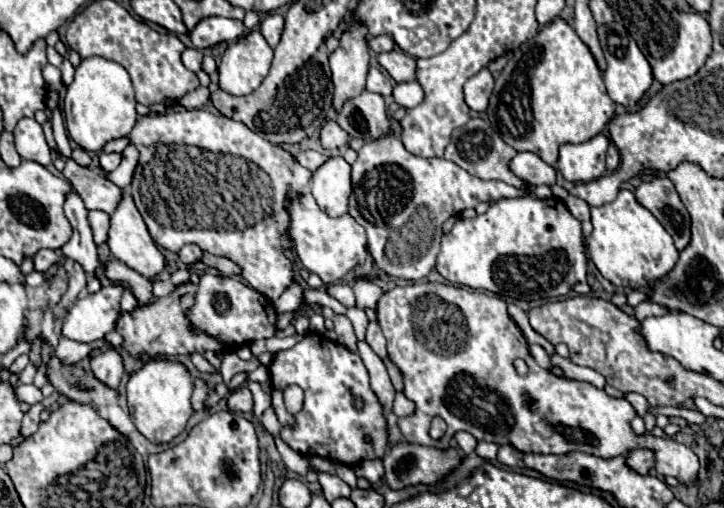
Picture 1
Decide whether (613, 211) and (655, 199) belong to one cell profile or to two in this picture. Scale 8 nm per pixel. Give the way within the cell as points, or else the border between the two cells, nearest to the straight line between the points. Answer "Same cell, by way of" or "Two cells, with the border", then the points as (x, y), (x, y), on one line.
Two cells, with the border (634, 191), (638, 202), (644, 208), (650, 210), (658, 219), (658, 222), (664, 226), (666, 232), (672, 236), (672, 240), (679, 251)

